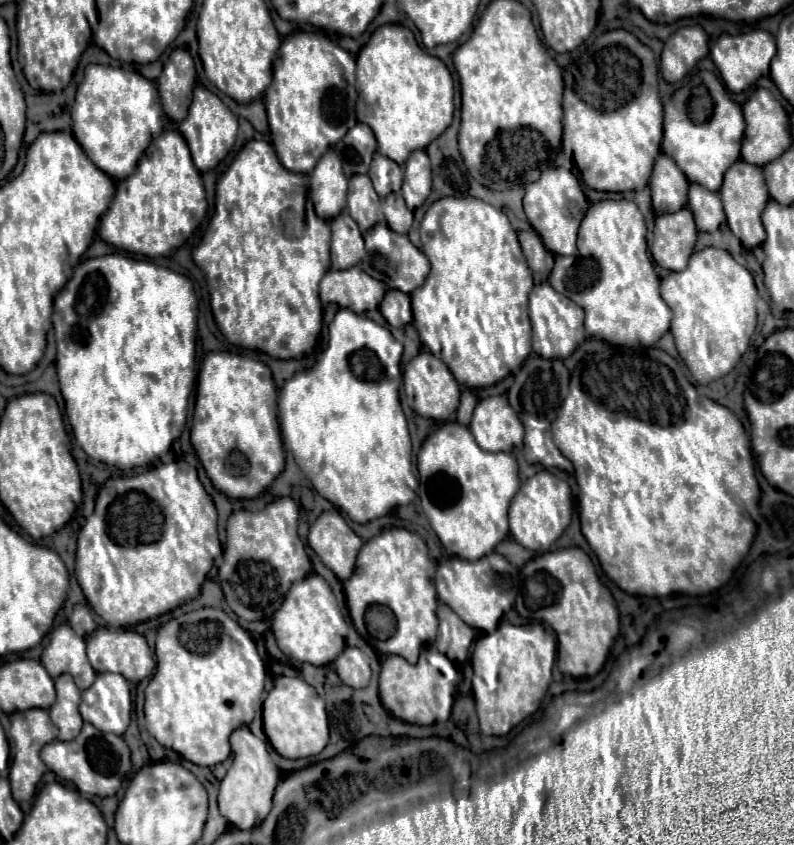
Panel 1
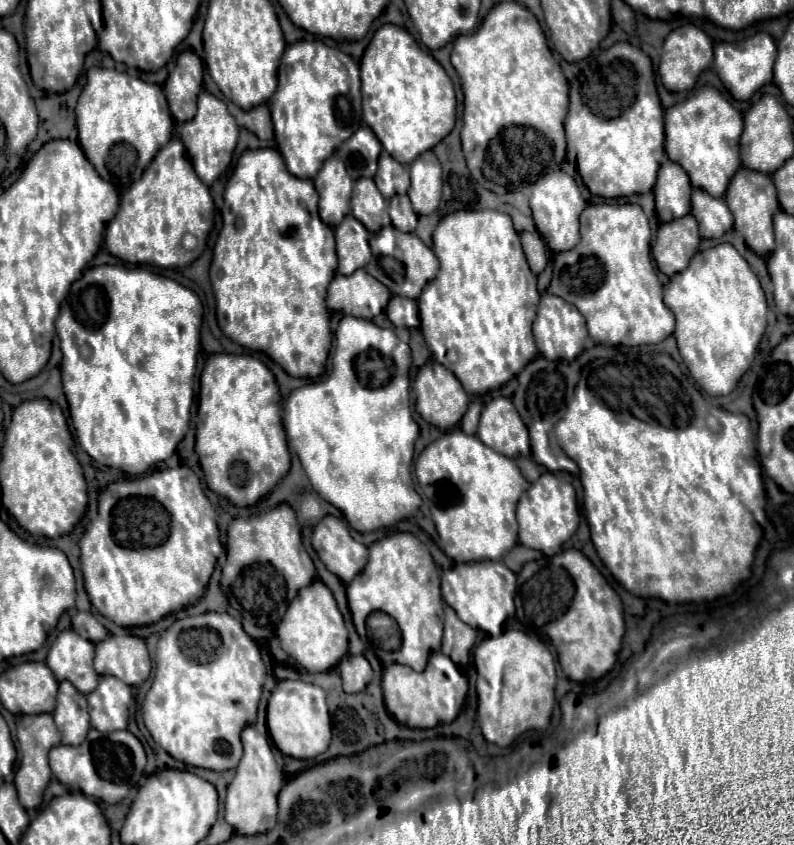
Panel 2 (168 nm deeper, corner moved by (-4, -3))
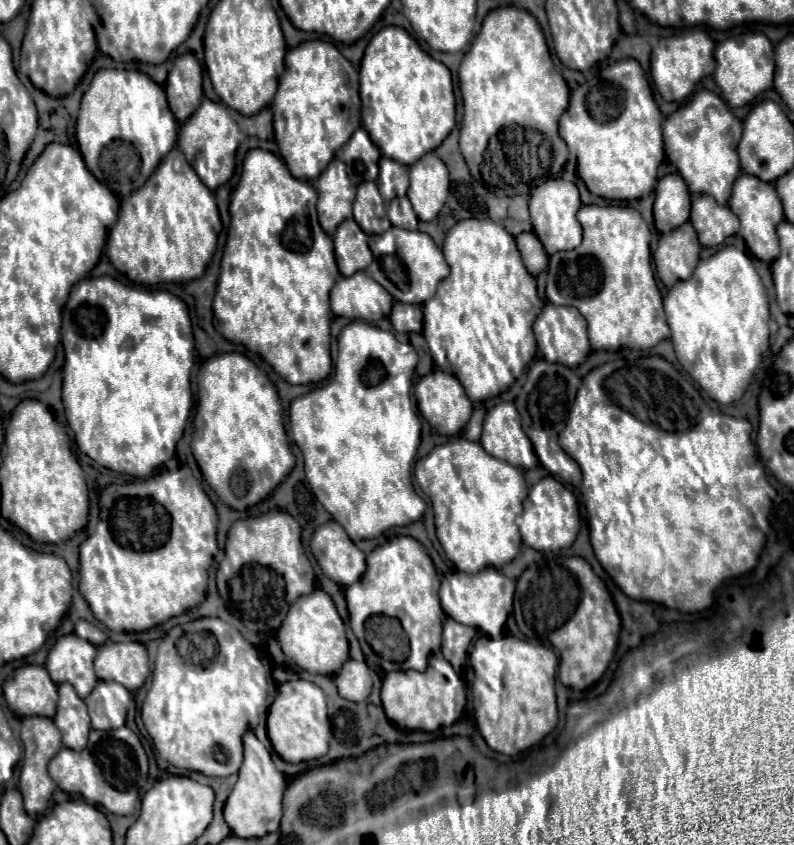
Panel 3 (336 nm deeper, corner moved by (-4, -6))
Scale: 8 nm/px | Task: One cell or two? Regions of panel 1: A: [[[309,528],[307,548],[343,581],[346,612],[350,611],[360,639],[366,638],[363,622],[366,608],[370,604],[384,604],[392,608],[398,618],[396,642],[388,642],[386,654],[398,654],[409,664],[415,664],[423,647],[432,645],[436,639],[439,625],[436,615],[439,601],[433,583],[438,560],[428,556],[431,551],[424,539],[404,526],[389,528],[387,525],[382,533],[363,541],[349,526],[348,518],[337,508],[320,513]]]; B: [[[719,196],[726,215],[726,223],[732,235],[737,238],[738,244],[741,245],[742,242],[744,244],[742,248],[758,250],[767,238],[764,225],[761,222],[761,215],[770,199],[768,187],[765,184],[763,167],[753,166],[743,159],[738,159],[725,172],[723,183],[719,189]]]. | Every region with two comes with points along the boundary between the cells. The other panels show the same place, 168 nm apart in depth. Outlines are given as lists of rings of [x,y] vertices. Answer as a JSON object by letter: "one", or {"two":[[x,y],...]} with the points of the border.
{"A":{"two":[[363,541],[356,557],[354,569],[351,575],[343,581]]},"B":"one"}

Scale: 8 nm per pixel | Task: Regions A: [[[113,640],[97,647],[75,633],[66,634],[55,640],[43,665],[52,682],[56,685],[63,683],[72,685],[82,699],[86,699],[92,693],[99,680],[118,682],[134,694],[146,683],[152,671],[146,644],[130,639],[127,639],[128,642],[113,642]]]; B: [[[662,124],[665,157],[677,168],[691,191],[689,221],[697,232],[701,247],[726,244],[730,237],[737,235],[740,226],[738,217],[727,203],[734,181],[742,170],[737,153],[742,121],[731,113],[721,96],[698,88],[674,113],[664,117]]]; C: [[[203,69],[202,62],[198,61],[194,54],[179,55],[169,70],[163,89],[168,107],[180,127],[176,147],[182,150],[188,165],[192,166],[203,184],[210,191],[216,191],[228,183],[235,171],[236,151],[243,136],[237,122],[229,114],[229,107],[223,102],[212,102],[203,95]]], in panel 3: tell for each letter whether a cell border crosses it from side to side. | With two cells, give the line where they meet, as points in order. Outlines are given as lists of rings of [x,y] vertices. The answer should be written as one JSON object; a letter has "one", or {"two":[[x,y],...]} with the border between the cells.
{"A":{"two":[[97,647],[93,669],[98,680]]},"B":{"two":[[692,196],[705,193],[711,195],[721,204],[726,205]]},"C":{"two":[[204,96],[187,120],[178,124]]}}

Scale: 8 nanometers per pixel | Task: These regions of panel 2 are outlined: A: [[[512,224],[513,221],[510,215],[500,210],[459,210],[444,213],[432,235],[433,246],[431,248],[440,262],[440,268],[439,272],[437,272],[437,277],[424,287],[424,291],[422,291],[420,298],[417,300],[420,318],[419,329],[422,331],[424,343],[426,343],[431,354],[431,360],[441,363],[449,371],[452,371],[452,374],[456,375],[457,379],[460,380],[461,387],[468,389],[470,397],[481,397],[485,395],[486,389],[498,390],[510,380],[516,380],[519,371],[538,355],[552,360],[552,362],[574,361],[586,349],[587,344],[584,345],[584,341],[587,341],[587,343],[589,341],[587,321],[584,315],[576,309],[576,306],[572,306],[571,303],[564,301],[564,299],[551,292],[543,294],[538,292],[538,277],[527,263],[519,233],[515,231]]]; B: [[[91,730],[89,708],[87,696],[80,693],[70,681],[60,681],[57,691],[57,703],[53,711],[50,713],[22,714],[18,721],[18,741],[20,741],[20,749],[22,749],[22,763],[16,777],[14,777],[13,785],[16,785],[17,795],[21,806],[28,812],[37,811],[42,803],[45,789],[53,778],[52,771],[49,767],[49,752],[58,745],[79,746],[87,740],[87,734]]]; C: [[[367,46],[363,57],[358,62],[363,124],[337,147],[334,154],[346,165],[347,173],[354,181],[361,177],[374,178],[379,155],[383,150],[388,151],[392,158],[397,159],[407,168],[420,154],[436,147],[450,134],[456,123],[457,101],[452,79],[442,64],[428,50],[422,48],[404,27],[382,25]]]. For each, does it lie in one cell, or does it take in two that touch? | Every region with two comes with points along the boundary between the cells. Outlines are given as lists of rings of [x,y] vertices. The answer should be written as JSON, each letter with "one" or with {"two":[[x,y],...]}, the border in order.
{"A":{"two":[[541,294],[536,304],[536,314],[532,324],[532,334],[536,349],[540,354]]},"B":{"two":[[53,715],[52,717],[59,731],[61,743]]},"C":{"two":[[363,124],[366,124],[371,129],[383,149]]}}

